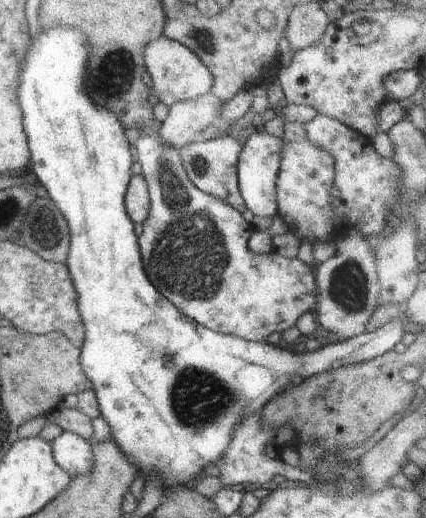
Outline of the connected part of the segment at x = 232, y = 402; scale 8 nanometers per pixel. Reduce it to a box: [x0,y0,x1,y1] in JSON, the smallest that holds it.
[17,24,408,490]

